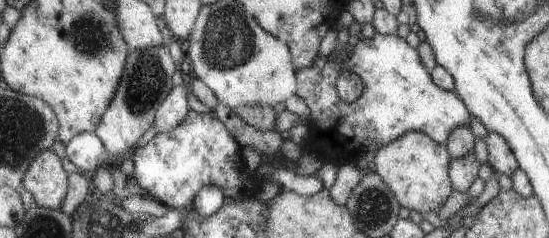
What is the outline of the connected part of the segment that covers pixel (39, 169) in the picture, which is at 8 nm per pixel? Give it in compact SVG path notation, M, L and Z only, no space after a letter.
M51 148L38 154L22 184L38 206L61 210L61 203L67 195L67 171Z

